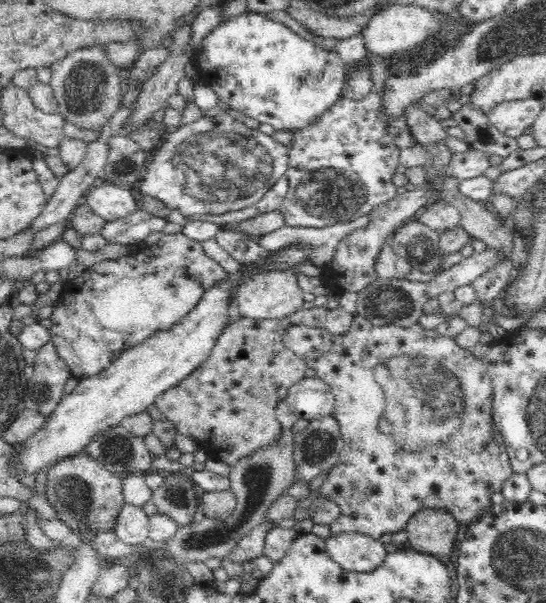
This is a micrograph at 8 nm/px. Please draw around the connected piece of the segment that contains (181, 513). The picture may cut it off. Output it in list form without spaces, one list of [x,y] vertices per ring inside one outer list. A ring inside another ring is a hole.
[[[181,473],[164,474],[164,482],[152,491],[152,502],[159,514],[168,515],[179,527],[190,524],[199,510],[193,482]]]

